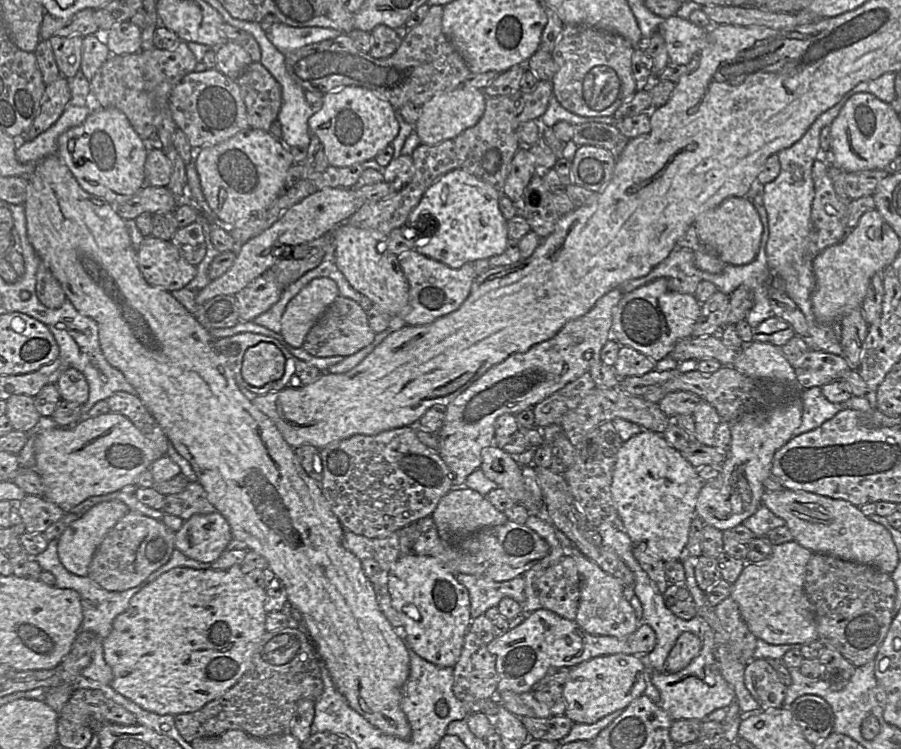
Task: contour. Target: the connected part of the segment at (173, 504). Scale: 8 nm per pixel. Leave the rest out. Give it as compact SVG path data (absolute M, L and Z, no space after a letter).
M189 481L182 492L164 497L162 511L185 521L195 514L215 512L216 508L209 501L203 486L198 481Z

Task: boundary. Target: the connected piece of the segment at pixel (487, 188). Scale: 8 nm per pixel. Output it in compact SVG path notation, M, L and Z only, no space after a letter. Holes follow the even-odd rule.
M461 169L452 170L441 176L426 190L420 203L409 214L406 223L409 228L407 230L416 230L416 232L411 232L418 237L422 237L423 231L428 232L428 234L425 234L427 237L426 241L418 245L414 250L453 269L459 269L466 263L473 263L476 260L489 259L503 254L507 248L509 238L508 221L499 207L501 195L502 192L499 192L492 185ZM426 216L430 216L433 219L433 224L421 229L419 225Z

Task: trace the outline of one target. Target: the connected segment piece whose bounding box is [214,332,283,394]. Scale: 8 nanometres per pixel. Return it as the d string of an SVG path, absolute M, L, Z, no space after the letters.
M249 332L214 340L216 351L226 359L226 364L233 372L234 379L239 388L245 388L254 394L257 387L249 385L244 381L241 374L241 367L246 350L260 342L272 343L280 350L283 350L280 346L280 341L277 339Z

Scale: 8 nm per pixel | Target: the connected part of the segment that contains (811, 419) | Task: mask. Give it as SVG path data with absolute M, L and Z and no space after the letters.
M821 387L804 389L802 392L802 423L795 430L794 437L820 427L825 421L833 418L845 408L844 403L829 402L822 394Z

